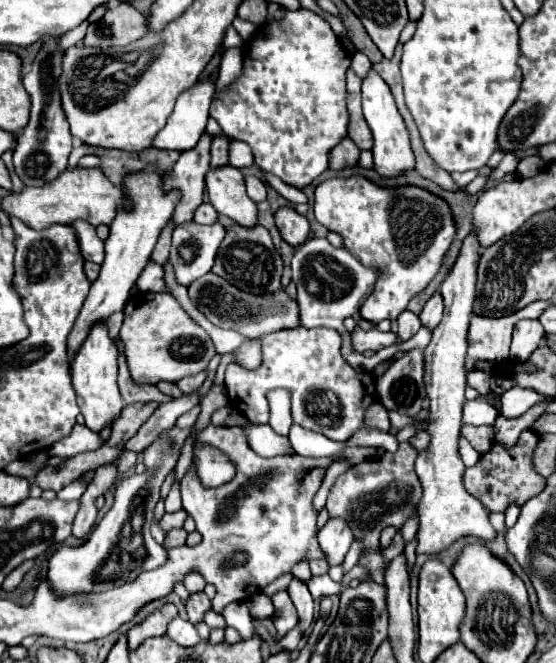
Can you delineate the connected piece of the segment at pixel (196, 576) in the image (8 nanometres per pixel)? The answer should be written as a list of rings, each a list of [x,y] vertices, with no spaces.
[[[190,572],[184,579],[184,585],[190,593],[197,593],[204,590],[206,582],[200,573]]]

